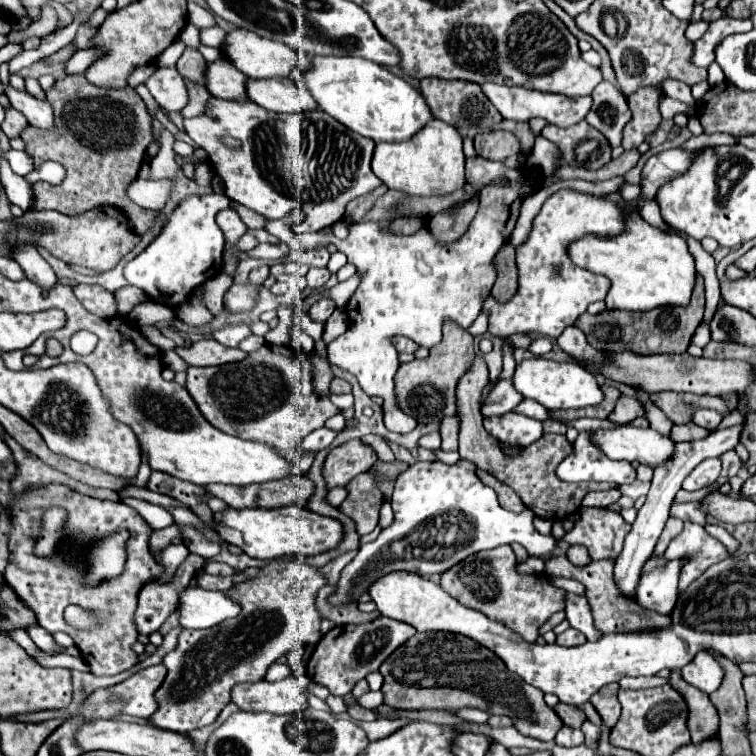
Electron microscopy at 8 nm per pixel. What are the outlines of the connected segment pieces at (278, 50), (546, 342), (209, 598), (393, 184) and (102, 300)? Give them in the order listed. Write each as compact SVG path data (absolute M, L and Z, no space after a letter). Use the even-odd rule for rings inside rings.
M235 30L235 32L227 34L223 52L247 78L255 78L255 80L291 78L291 70L307 70L307 66L311 62L311 58L307 54L295 52L289 46L283 46L281 42L263 38L255 32L249 32L249 30Z
M541 336L532 342L528 350L535 356L541 356L552 350L552 343L547 337Z
M197 586L183 590L179 598L181 626L183 628L213 628L241 612L241 606L229 598L227 592L211 592Z
M443 120L429 122L419 134L415 134L415 138L411 138L407 142L391 142L391 144L381 142L381 144L377 144L371 168L373 168L375 176L381 178L387 188L401 190L411 196L445 196L445 194L451 194L451 192L463 188L467 182L463 178L463 170L465 170L463 138L459 136L459 132L453 126L447 126Z
M84 284L77 285L72 289L75 298L91 314L95 314L99 318L105 318L105 320L115 316L117 306L115 306L115 298L113 298L113 294L109 290L105 290L101 286L86 286Z

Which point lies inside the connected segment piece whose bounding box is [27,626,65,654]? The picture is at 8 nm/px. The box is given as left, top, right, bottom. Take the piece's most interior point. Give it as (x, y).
(40, 636)

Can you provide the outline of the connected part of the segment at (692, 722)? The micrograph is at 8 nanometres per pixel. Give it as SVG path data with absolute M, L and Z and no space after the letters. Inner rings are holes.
M675 670L671 672L671 686L679 690L687 704L689 704L689 732L691 732L691 742L705 742L707 738L717 738L719 734L719 712L709 700L707 694L701 690L695 690L695 686L689 686L681 674Z

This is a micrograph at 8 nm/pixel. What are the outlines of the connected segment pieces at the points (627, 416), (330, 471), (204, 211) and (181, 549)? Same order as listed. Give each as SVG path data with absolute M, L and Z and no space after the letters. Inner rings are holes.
M621 394L617 404L615 404L615 410L607 418L611 422L617 422L617 424L627 424L637 416L643 416L643 406L635 398Z
M349 440L345 444L335 446L327 460L325 460L325 480L327 486L345 486L347 482L351 482L351 478L355 478L361 472L367 472L377 460L377 454L371 446L363 444L361 440Z
M225 194L191 196L169 216L163 232L125 266L125 278L129 284L141 288L151 300L161 302L169 308L179 308L193 290L205 284L209 278L223 270L223 232L215 222L215 214L229 206Z
M171 544L171 546L165 548L165 552L163 552L161 558L159 558L159 564L163 564L163 566L165 566L165 572L167 572L167 574L161 578L163 582L167 582L167 580L173 578L173 574L175 574L175 570L177 570L179 562L183 562L183 560L187 558L187 554L189 554L189 550L187 550L187 546L183 546L183 544L179 544L179 546Z

